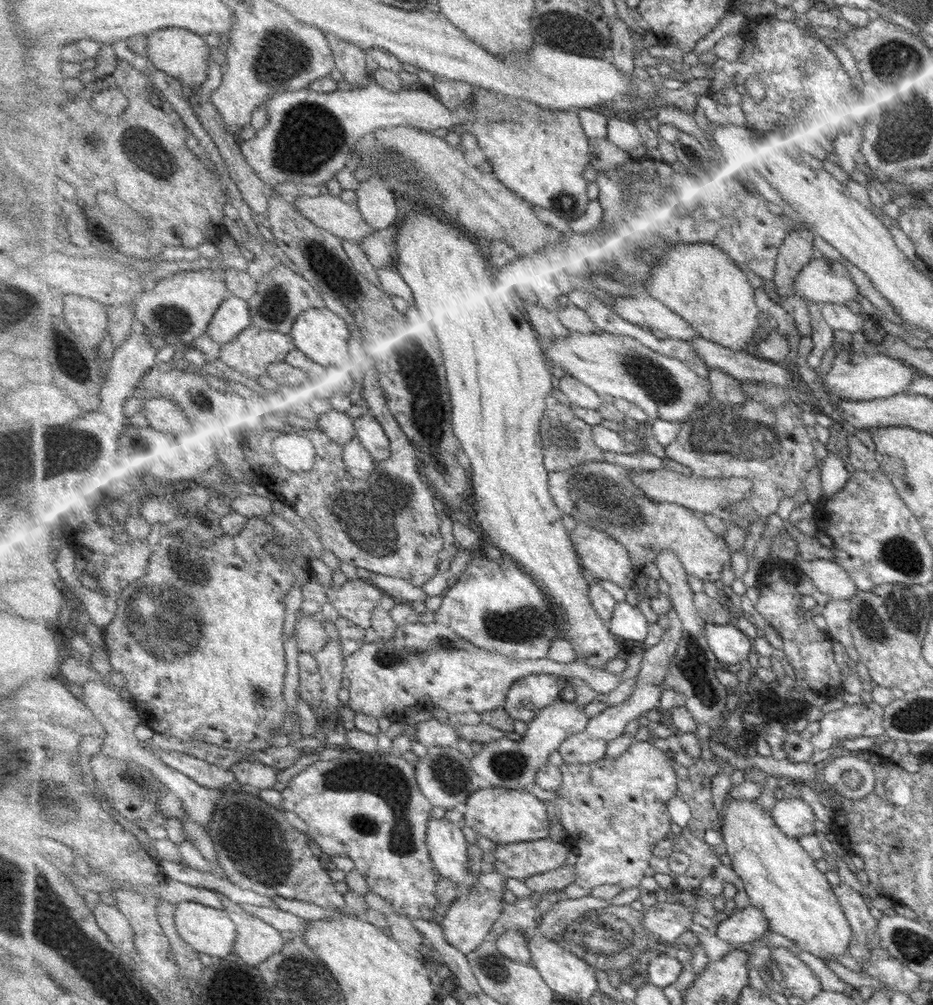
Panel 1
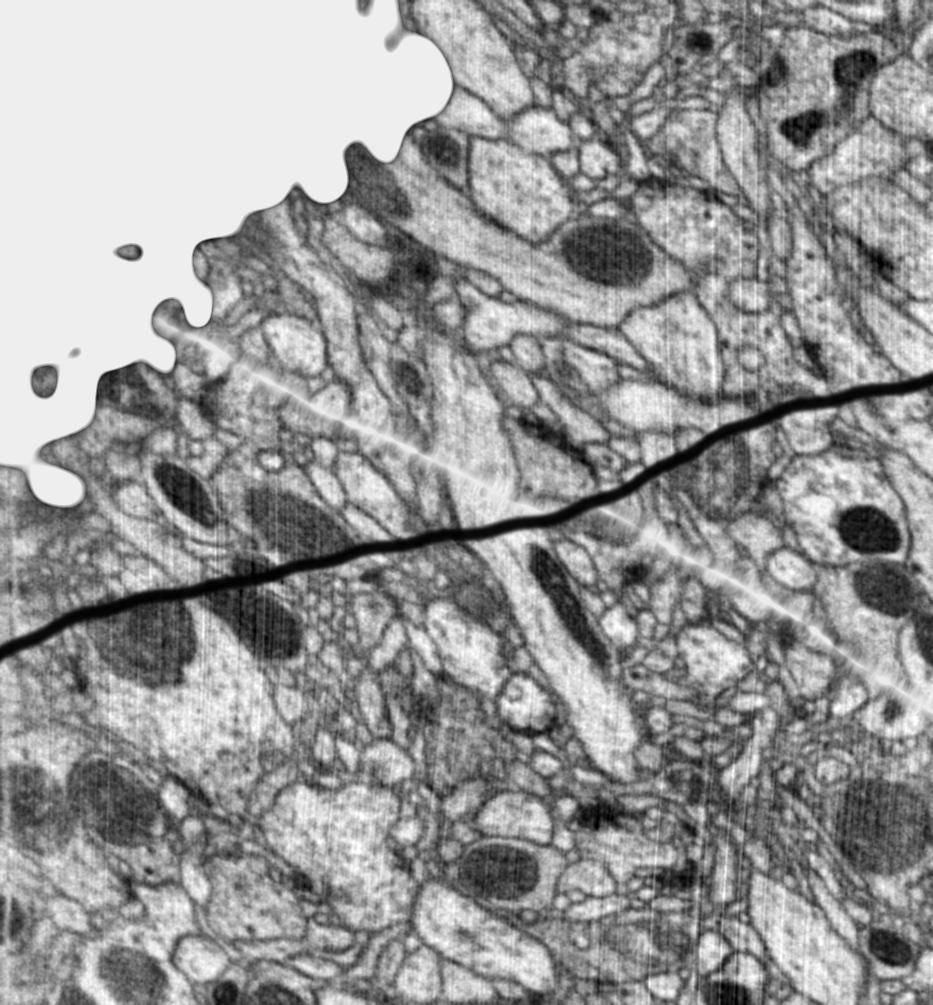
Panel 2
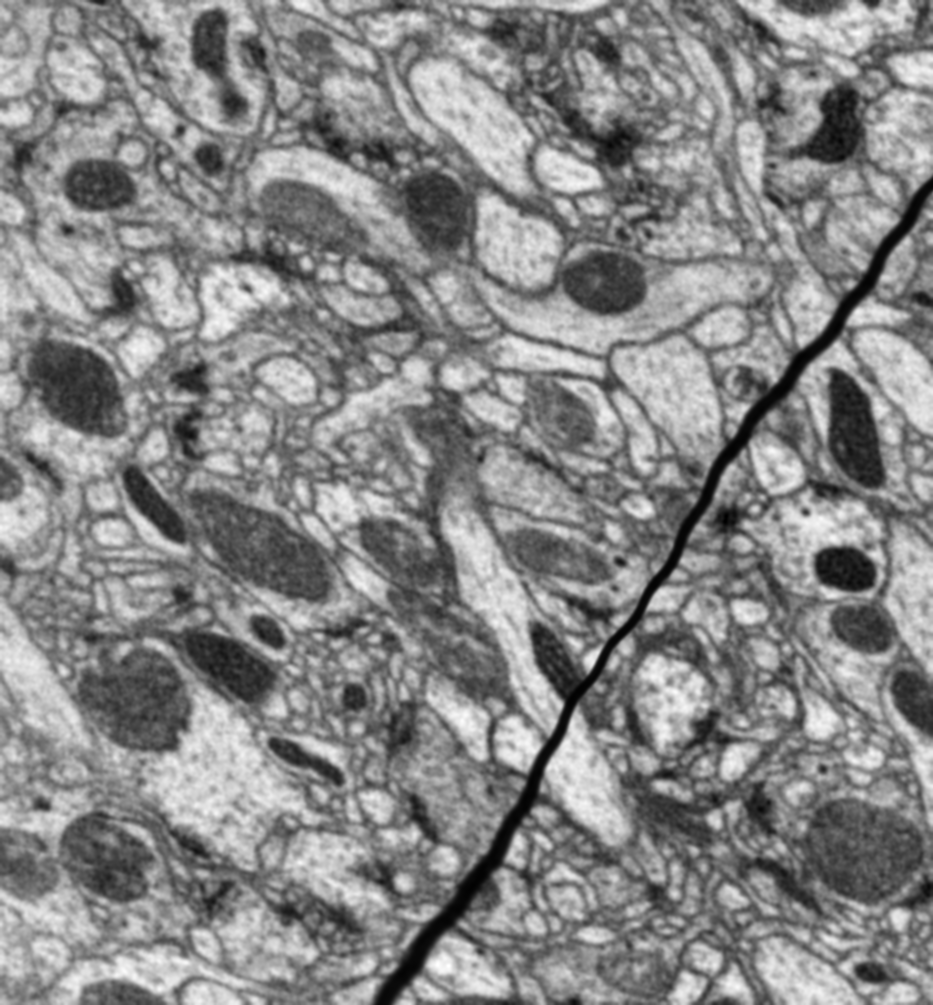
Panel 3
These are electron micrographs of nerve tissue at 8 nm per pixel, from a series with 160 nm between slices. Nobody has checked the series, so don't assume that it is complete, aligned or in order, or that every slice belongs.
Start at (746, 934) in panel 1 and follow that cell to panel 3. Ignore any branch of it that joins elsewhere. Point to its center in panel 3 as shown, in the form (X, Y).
(691, 988)

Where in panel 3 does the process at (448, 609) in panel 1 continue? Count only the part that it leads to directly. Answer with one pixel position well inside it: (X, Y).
(472, 724)

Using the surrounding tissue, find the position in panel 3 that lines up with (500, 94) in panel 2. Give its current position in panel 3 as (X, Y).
(487, 133)

